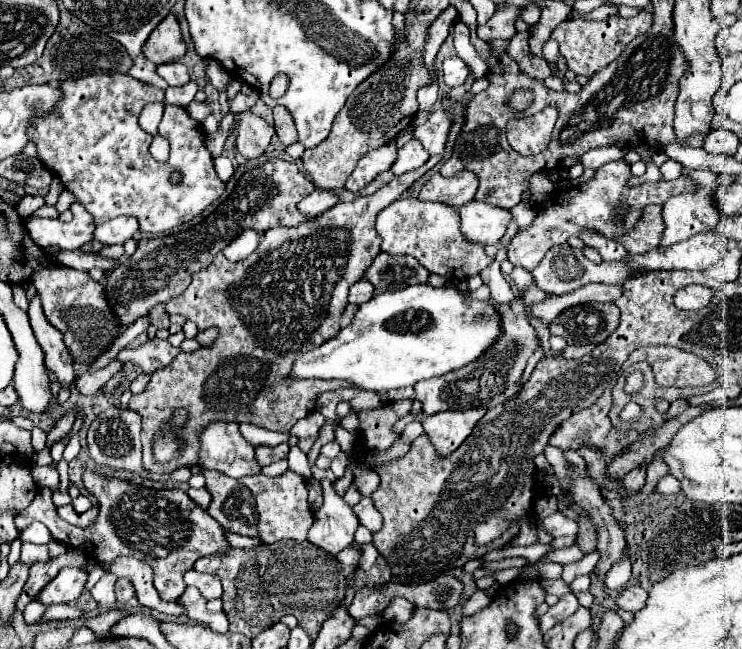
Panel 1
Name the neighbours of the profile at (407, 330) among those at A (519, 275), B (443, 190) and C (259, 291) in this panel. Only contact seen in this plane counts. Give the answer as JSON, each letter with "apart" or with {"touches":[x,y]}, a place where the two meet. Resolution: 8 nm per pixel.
{"A":"apart","B":"apart","C":{"touches":[314,378]}}

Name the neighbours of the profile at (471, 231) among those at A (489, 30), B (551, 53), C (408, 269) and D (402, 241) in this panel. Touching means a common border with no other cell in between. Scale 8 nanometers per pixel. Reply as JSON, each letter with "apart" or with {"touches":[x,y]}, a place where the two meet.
{"A":"apart","B":"apart","C":"apart","D":{"touches":[462,234]}}

